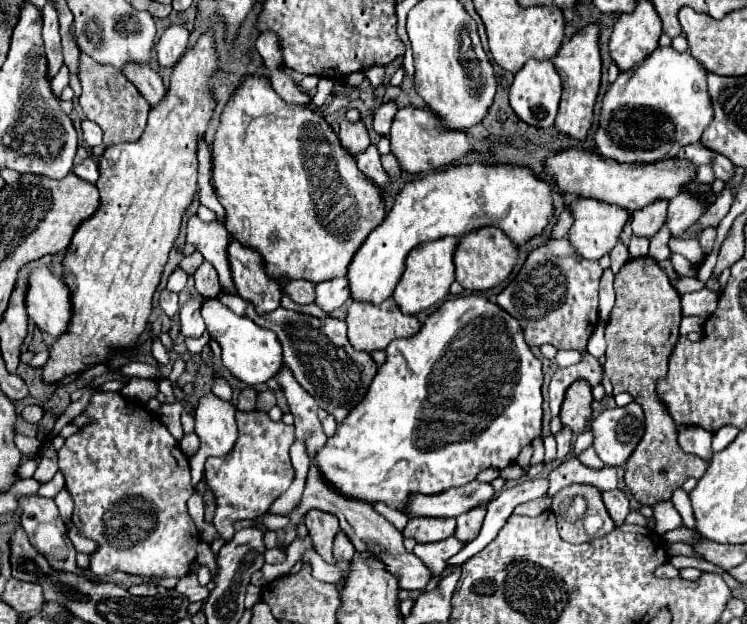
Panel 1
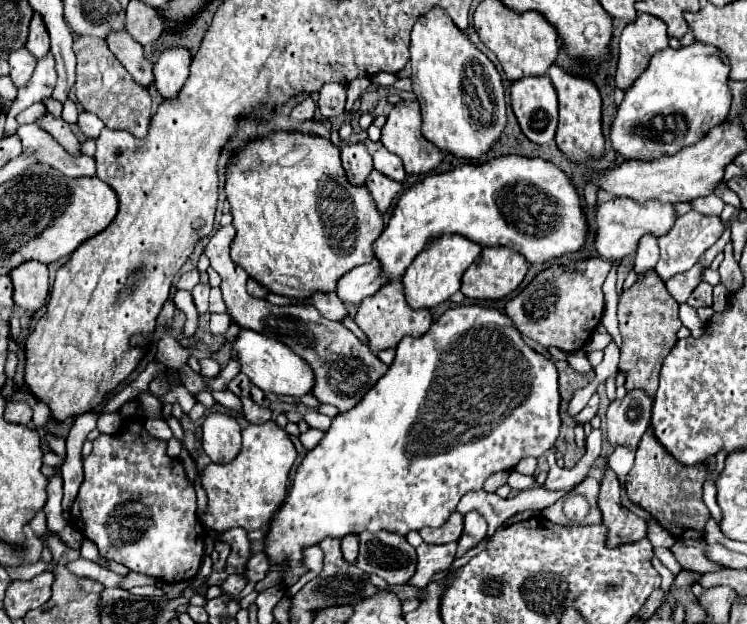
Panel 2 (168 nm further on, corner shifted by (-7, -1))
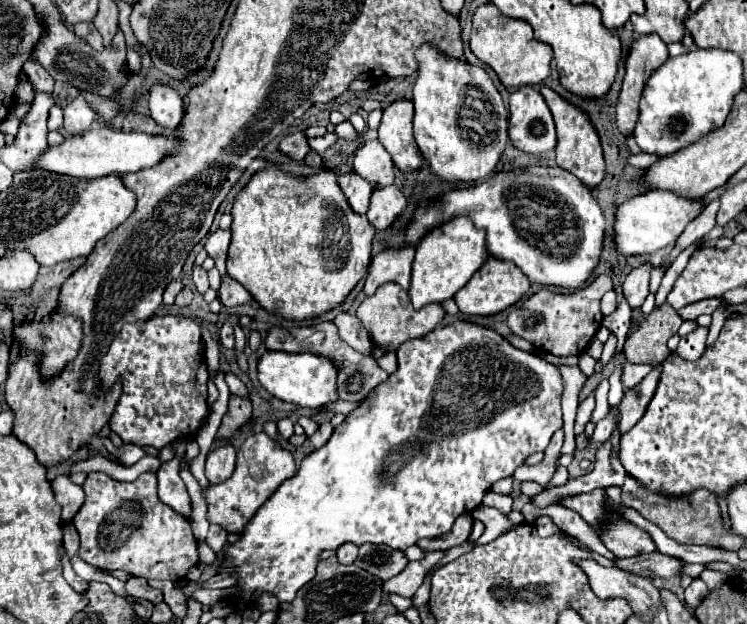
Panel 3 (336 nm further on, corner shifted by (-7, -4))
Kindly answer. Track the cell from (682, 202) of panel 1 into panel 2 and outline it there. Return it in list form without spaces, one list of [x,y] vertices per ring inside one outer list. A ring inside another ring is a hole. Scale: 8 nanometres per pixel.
[[[717,195],[699,197],[699,199],[691,201],[691,203],[693,203],[693,209],[699,211],[699,213],[703,213],[703,215],[721,215],[721,211],[723,211],[723,207],[725,207],[723,199],[719,199]]]

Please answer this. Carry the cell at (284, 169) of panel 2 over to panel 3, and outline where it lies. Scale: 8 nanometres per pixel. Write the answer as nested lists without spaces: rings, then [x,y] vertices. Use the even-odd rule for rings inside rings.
[[[267,164],[263,170],[255,172],[247,186],[235,196],[231,216],[233,242],[229,246],[227,272],[269,312],[277,312],[291,320],[321,316],[341,304],[367,274],[377,230],[367,222],[367,216],[355,214],[351,206],[347,206],[347,198],[343,198],[333,170],[319,170],[317,174],[303,178],[283,172],[277,164]]]

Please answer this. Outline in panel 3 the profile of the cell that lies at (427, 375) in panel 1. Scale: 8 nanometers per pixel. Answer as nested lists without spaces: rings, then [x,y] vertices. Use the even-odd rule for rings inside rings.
[[[457,320],[455,324],[435,328],[433,332],[429,332],[427,336],[423,336],[419,340],[403,342],[397,350],[397,362],[399,362],[399,366],[387,378],[387,382],[375,386],[375,390],[371,390],[371,394],[351,414],[347,414],[347,418],[335,428],[333,436],[329,438],[329,442],[325,446],[321,446],[319,450],[315,450],[303,458],[297,474],[291,476],[289,480],[285,480],[275,490],[275,494],[259,508],[255,518],[247,524],[247,528],[241,534],[241,540],[227,548],[227,560],[225,560],[221,570],[223,572],[233,570],[239,578],[237,586],[243,590],[241,596],[233,598],[235,604],[243,602],[247,606],[253,606],[259,598],[259,594],[253,594],[253,592],[271,592],[273,596],[279,598],[279,602],[291,602],[295,598],[297,590],[313,580],[321,550],[337,548],[345,542],[353,542],[357,546],[361,546],[363,542],[387,544],[391,548],[405,550],[405,548],[413,546],[419,538],[437,538],[437,536],[449,532],[459,514],[465,514],[465,512],[471,512],[473,508],[477,508],[481,504],[483,496],[489,492],[489,488],[497,480],[513,476],[513,472],[525,462],[527,456],[531,456],[535,452],[545,452],[555,430],[563,428],[563,412],[561,412],[563,380],[561,380],[557,366],[549,364],[547,360],[543,360],[537,354],[529,354],[529,352],[515,348],[501,334],[497,334],[495,330],[485,328],[481,324]]]

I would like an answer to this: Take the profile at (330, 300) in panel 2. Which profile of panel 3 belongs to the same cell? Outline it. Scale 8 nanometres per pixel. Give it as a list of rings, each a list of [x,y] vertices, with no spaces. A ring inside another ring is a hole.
[[[339,312],[335,316],[333,324],[337,326],[341,340],[345,340],[351,348],[355,348],[357,352],[363,352],[363,354],[371,354],[373,342],[369,338],[367,330],[363,328],[363,324],[357,320],[357,316],[353,316],[349,312]]]

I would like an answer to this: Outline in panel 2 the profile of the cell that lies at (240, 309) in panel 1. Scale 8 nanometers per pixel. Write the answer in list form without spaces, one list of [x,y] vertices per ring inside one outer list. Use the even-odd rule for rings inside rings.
[[[213,287],[211,289],[211,301],[209,301],[209,313],[225,313],[227,307],[223,303],[223,297],[221,297],[221,289],[219,287]]]

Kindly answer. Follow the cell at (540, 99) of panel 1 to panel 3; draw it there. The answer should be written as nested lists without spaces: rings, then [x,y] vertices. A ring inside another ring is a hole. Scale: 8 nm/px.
[[[533,86],[511,92],[509,136],[519,150],[529,154],[547,152],[557,144],[551,110],[541,98],[541,92]]]

